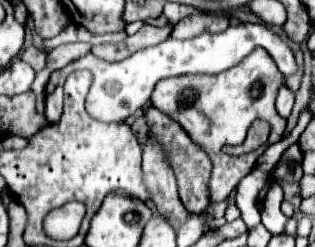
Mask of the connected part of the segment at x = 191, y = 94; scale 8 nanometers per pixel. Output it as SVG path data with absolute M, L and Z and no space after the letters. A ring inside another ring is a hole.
M257 48L247 58L243 58L237 66L233 66L227 72L221 72L217 76L177 76L177 78L165 78L157 82L151 104L161 110L163 114L171 116L179 126L193 138L197 146L201 146L211 162L213 172L209 178L209 202L223 202L231 194L231 190L245 178L257 164L257 158L261 156L261 148L249 152L247 156L229 156L223 152L223 146L227 144L241 144L245 140L245 134L253 120L263 118L271 124L271 134L267 144L275 144L283 138L287 120L281 118L275 110L275 98L279 86L285 82L283 74L277 70L275 62L265 54L265 50Z

